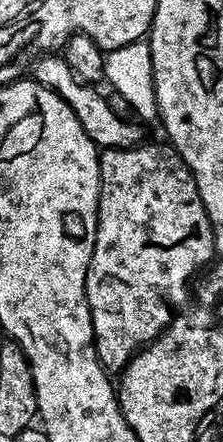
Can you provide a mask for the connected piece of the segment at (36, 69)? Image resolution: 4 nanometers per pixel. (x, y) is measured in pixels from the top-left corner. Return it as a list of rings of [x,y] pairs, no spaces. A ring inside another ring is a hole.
[[[63,55],[38,57],[30,67],[29,77],[30,80],[37,82],[41,87],[56,93],[65,103],[69,103],[73,115],[77,115],[77,123],[81,123],[81,127],[85,127],[85,135],[89,135],[89,139],[93,139],[93,143],[100,150],[131,149],[144,140],[144,126],[138,120],[127,121],[113,115],[107,106],[106,96],[102,92],[99,94],[100,90],[96,86],[88,85],[79,80]]]

